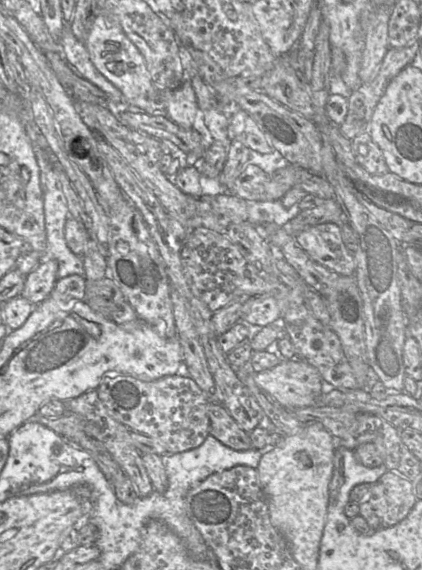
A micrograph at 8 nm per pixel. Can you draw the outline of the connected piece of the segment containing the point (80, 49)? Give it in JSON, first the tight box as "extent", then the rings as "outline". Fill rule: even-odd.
{"extent":[58,24,125,104],"outline":[[[68,24],[63,30],[58,42],[66,61],[70,63],[83,78],[105,92],[114,104],[125,103],[121,91],[95,68],[90,60],[86,46],[75,37],[73,32],[69,29]]]}

